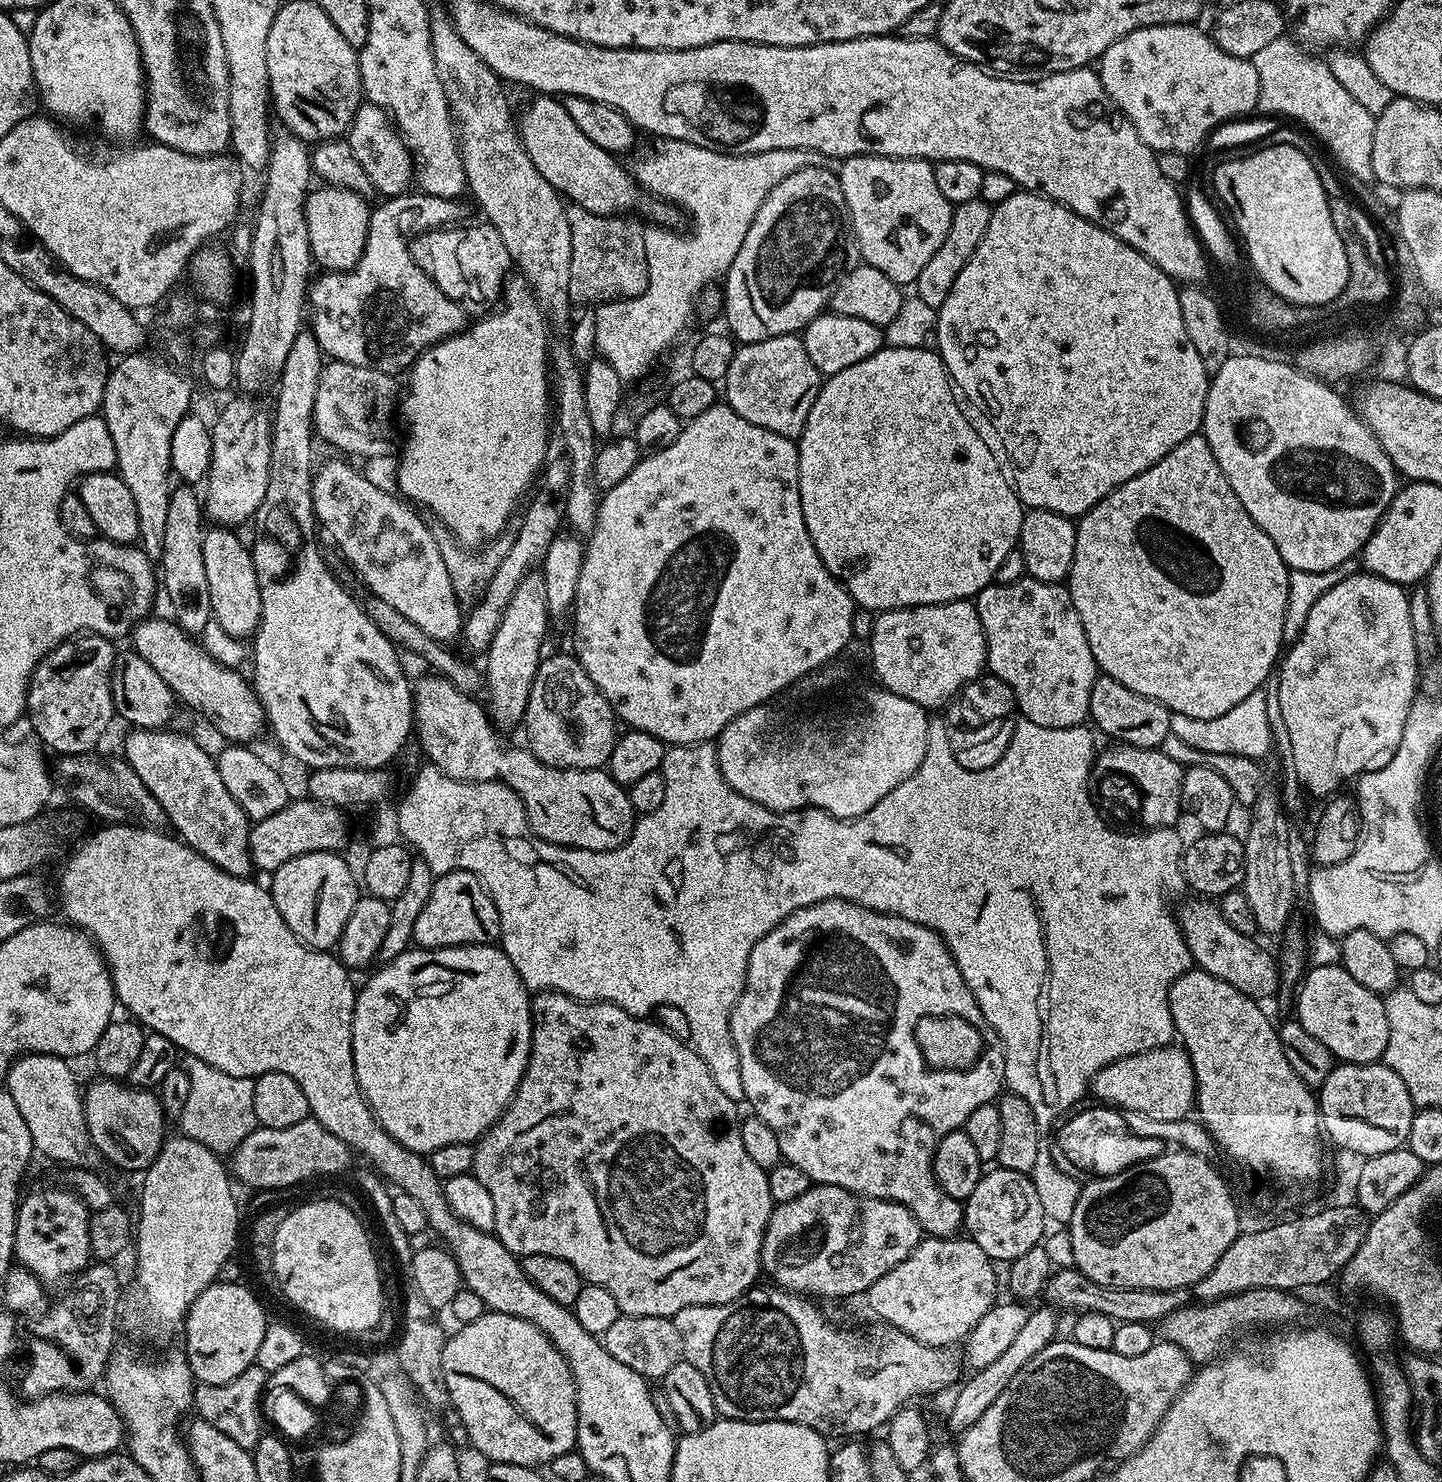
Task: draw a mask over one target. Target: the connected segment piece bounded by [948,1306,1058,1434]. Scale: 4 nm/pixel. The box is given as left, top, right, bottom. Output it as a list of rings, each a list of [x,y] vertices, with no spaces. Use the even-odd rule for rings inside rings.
[[[1049,1306],[1041,1307],[1037,1312],[1036,1309],[1029,1311],[1026,1326],[1022,1326],[1018,1338],[1014,1338],[1012,1345],[995,1362],[990,1362],[990,1366],[985,1368],[977,1369],[968,1381],[965,1379],[955,1389],[955,1392],[957,1391],[956,1397],[953,1398],[952,1405],[948,1408],[948,1428],[950,1431],[962,1434],[966,1430],[970,1430],[970,1426],[974,1426],[974,1422],[978,1422],[978,1418],[982,1418],[982,1414],[986,1414],[986,1410],[992,1405],[994,1398],[998,1398],[998,1394],[1002,1394],[1002,1390],[1006,1390],[1010,1378],[1014,1378],[1014,1374],[1018,1374],[1018,1370],[1022,1370],[1022,1366],[1026,1366],[1026,1362],[1030,1362],[1030,1358],[1034,1358],[1034,1354],[1038,1354],[1038,1350],[1042,1350],[1047,1344],[1057,1339],[1057,1309]]]

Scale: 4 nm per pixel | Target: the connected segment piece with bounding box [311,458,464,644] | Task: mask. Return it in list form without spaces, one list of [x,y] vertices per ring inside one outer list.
[[[336,459],[340,460],[330,460],[321,467],[319,465],[312,477],[312,511],[321,529],[326,530],[371,595],[394,607],[430,638],[445,644],[452,643],[454,639],[457,641],[463,633],[464,612],[450,582],[437,535],[433,534],[407,501],[374,486],[359,469],[354,470],[342,461],[345,459]]]

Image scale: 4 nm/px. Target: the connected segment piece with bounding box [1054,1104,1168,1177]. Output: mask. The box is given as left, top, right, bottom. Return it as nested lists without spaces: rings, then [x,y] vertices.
[[[1096,1104],[1090,1110],[1084,1110],[1080,1114],[1065,1119],[1058,1127],[1055,1145],[1062,1150],[1071,1163],[1074,1164],[1078,1172],[1086,1172],[1088,1176],[1113,1176],[1124,1169],[1128,1169],[1132,1164],[1140,1164],[1150,1158],[1160,1157],[1168,1150],[1168,1145],[1160,1138],[1140,1137],[1134,1134],[1119,1109],[1109,1105]]]

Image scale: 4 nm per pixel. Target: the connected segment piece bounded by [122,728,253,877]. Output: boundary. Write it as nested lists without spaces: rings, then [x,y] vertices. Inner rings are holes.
[[[172,730],[129,731],[124,740],[123,759],[154,794],[167,816],[167,823],[176,827],[174,832],[179,839],[214,862],[214,866],[226,870],[226,874],[247,877],[253,871],[248,815],[234,802],[230,790],[226,790],[213,753],[180,732],[168,731]]]

